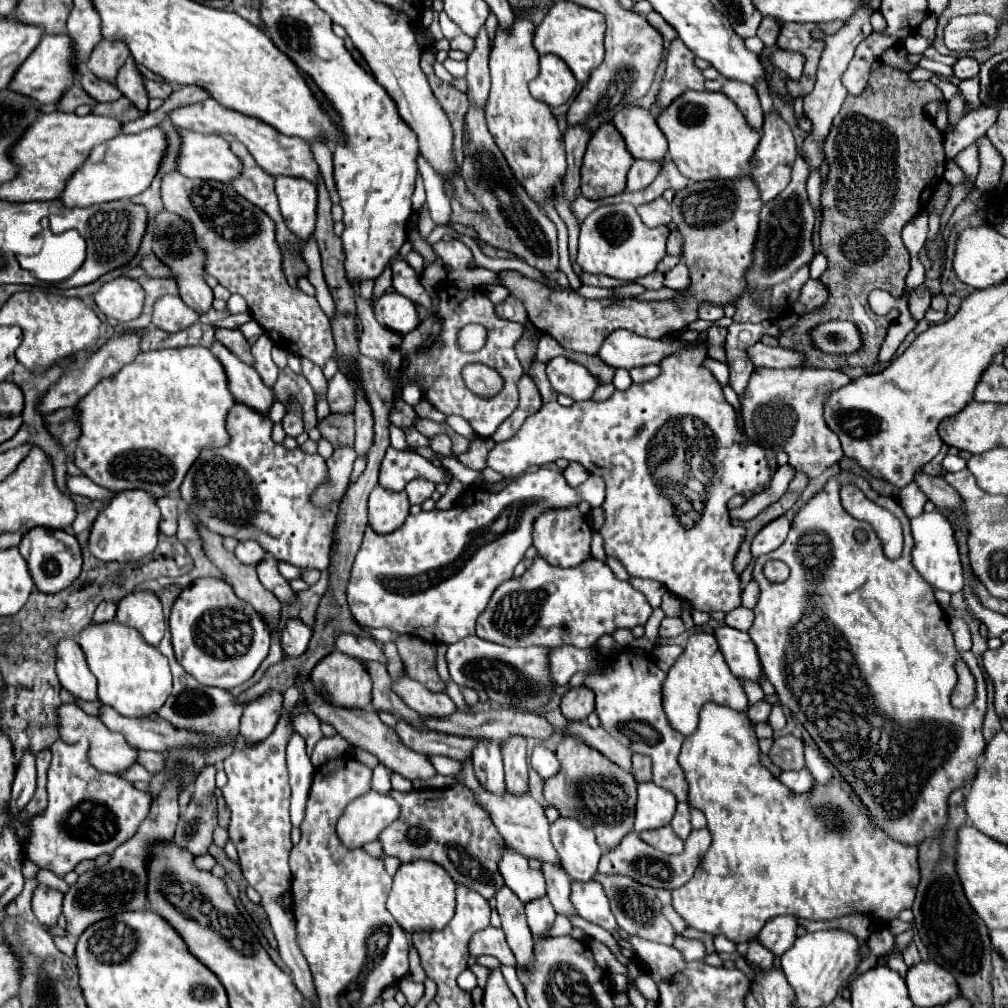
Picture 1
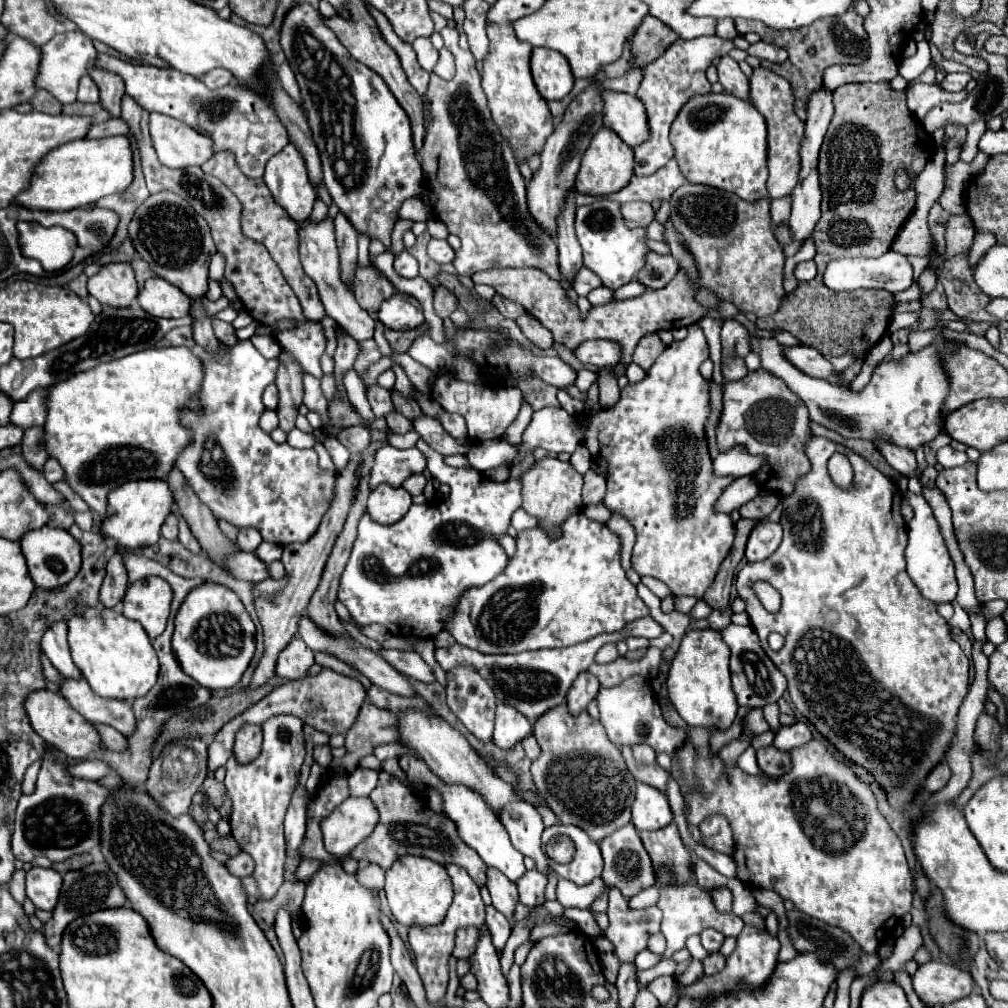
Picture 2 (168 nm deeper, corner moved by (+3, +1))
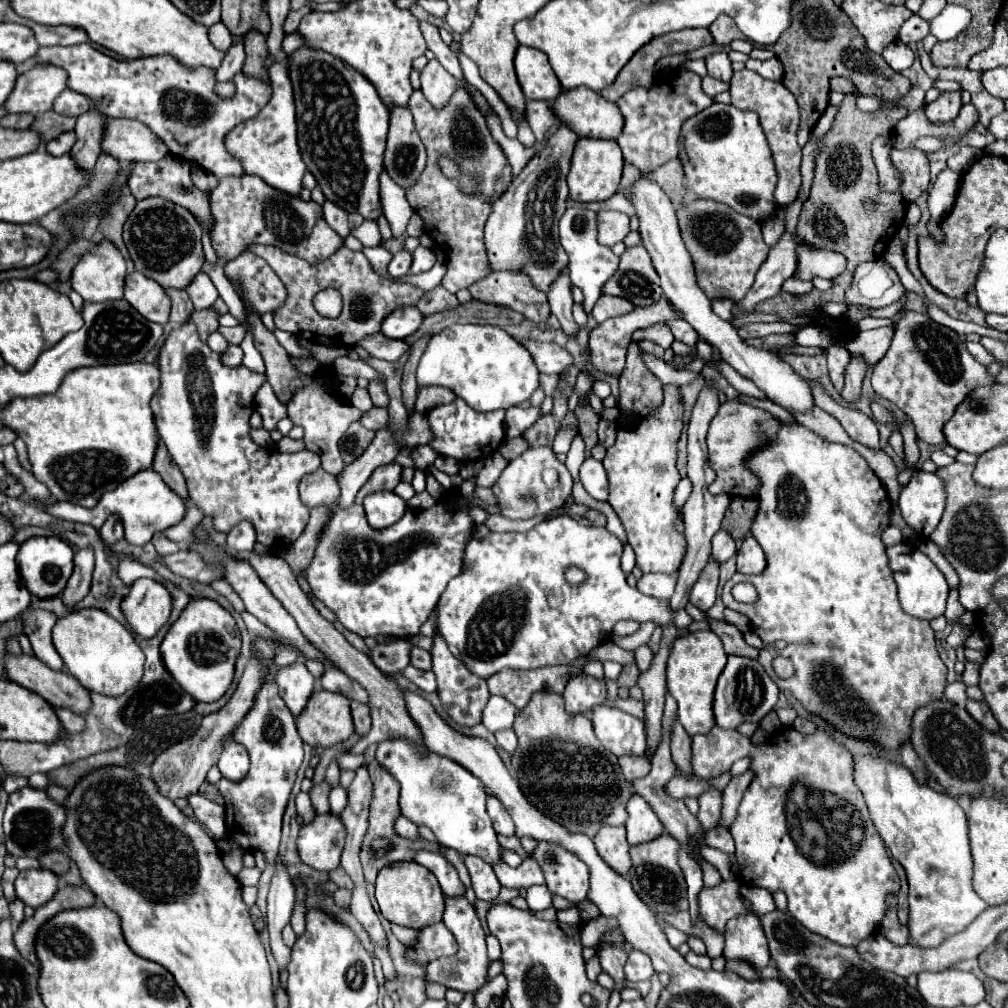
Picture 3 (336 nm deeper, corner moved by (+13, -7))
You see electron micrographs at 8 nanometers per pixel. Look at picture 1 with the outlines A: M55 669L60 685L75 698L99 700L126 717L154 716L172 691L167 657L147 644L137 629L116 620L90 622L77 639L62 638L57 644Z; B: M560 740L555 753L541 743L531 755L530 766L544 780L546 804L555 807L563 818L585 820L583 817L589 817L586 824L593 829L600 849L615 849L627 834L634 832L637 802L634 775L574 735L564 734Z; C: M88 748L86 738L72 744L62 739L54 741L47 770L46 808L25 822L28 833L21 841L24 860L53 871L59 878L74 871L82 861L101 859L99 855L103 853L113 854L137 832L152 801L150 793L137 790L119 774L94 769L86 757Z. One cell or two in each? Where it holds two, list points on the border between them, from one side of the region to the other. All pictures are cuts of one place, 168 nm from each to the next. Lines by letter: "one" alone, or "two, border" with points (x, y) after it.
A: two, border (76, 639), (75, 641), (83, 653), (88, 669), (96, 680), (96, 695), (98, 699)
B: two, border (555, 753), (559, 767), (555, 773), (544, 780)
C: one

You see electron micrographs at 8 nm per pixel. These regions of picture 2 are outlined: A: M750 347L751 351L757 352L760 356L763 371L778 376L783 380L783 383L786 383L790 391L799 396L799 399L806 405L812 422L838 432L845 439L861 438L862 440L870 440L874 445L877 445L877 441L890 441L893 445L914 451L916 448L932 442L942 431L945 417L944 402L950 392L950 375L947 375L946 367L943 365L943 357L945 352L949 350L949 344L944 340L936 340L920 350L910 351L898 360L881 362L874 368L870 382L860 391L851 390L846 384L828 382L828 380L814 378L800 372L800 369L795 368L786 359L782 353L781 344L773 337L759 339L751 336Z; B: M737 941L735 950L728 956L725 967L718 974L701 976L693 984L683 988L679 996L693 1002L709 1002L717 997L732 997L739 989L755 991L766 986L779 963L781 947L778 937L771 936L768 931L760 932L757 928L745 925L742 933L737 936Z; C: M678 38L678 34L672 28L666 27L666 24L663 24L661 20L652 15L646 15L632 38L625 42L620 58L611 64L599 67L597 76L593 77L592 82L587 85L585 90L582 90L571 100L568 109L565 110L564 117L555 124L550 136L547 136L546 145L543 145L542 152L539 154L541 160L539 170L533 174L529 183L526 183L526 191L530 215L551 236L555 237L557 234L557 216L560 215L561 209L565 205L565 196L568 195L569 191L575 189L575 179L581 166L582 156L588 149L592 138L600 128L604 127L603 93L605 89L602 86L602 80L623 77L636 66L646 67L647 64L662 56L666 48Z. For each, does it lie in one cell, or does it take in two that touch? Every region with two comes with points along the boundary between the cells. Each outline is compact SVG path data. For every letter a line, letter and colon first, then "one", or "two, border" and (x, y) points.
A: one
B: one
C: two, border (632, 38), (632, 51), (636, 65)

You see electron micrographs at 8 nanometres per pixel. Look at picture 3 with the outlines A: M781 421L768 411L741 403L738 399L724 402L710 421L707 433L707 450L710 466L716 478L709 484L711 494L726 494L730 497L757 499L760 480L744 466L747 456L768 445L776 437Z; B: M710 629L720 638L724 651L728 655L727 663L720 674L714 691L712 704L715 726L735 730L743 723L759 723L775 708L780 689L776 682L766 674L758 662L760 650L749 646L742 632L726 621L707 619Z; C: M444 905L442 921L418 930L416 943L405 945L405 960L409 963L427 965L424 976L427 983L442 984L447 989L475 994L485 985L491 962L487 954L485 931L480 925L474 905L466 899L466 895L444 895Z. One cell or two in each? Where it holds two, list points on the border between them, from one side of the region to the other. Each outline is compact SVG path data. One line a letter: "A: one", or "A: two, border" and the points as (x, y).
A: one
B: two, border (728, 655), (742, 655), (756, 659)
C: two, border (442, 920), (443, 924), (453, 935), (458, 948), (453, 954), (443, 956), (426, 964)

